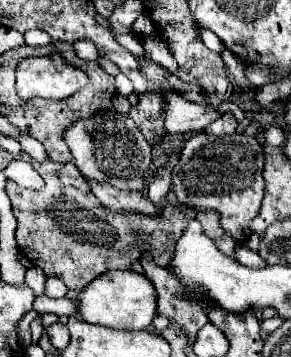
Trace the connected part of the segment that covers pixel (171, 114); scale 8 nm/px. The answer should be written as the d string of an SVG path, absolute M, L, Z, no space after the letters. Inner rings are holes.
M165 91L165 129L169 133L201 131L217 117L217 111L185 101L181 95L173 91Z

